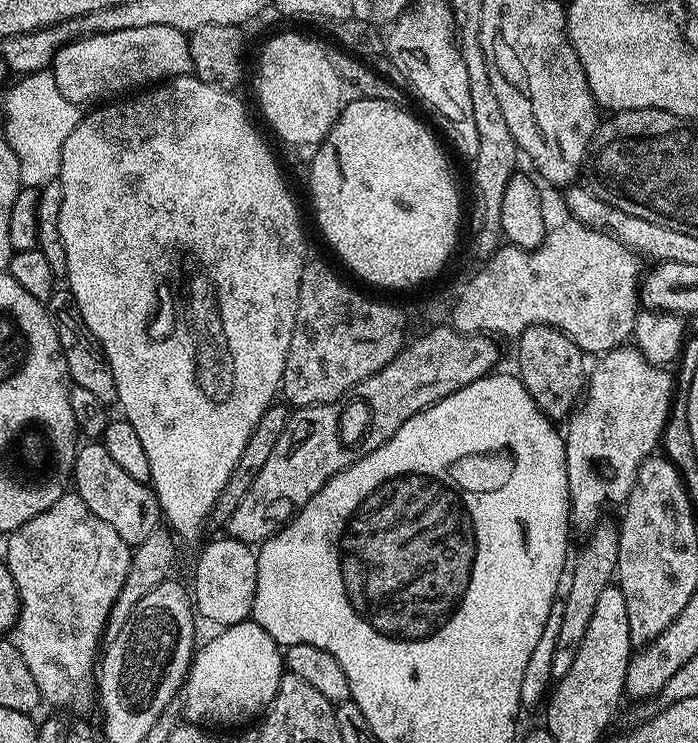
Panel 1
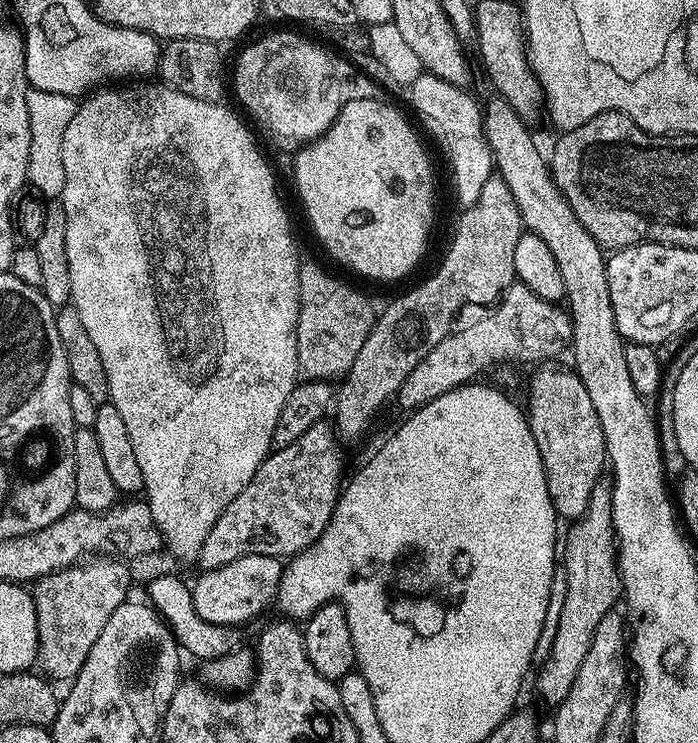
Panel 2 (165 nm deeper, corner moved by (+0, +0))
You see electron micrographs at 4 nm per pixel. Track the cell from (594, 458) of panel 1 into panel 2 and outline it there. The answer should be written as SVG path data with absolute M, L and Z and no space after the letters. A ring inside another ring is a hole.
M597 482L592 487L588 507L579 517L567 525L568 533L562 536L562 570L566 574L566 602L562 602L562 618L558 622L558 634L554 634L554 646L548 661L539 669L540 690L555 706L563 702L586 650L598 630L598 622L617 607L622 585L622 569L618 563L618 539L612 524L612 489Z

